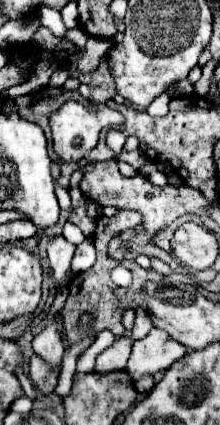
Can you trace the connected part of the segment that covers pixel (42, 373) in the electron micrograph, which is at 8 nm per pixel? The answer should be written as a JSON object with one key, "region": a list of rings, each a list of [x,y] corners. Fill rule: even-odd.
{"region":[[[32,355],[28,361],[28,377],[34,383],[36,391],[50,395],[58,381],[58,371],[50,369],[38,355]]]}

